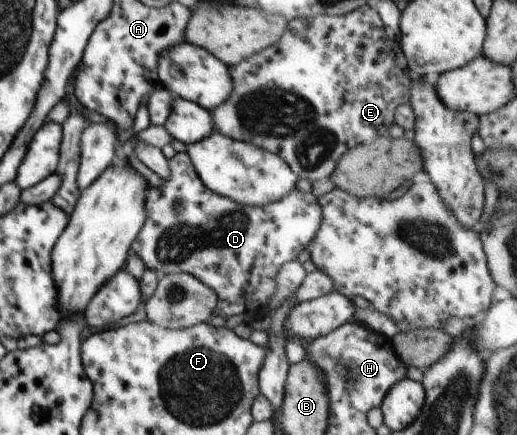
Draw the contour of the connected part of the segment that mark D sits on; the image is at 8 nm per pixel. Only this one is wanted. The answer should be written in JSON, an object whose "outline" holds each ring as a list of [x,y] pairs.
{"outline":[[[177,152],[168,164],[168,178],[159,187],[148,187],[146,191],[145,221],[132,243],[132,250],[143,260],[146,268],[160,276],[189,274],[210,287],[218,297],[215,315],[225,319],[239,313],[247,313],[249,320],[263,317],[268,312],[267,302],[276,290],[278,269],[285,262],[297,259],[320,228],[322,209],[318,198],[311,192],[295,189],[273,203],[262,206],[240,204],[211,191],[201,181],[187,152]]]}

